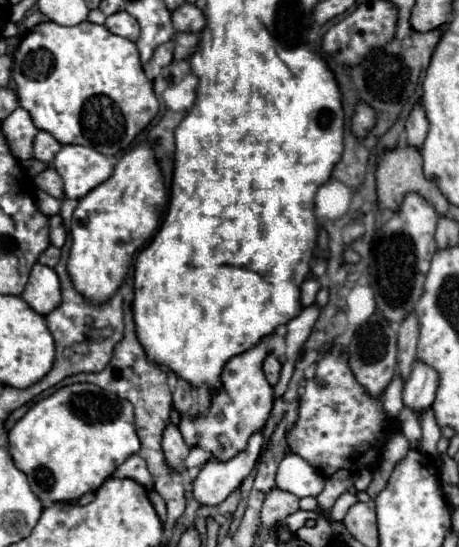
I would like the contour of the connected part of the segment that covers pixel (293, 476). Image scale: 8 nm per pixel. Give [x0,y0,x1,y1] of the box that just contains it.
[276,453,326,497]

